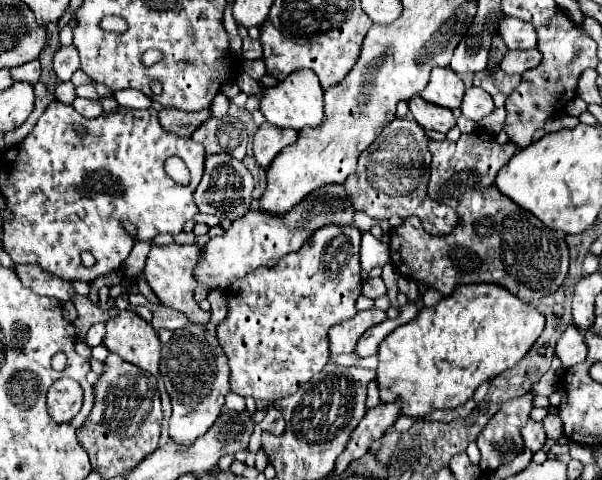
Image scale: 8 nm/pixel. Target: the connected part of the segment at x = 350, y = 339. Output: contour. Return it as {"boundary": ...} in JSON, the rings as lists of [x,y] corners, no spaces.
{"boundary":[[[371,308],[365,312],[359,312],[355,318],[345,320],[329,330],[329,344],[331,344],[331,354],[351,354],[355,352],[355,346],[363,332],[379,322],[383,322],[387,316],[379,308]]]}

